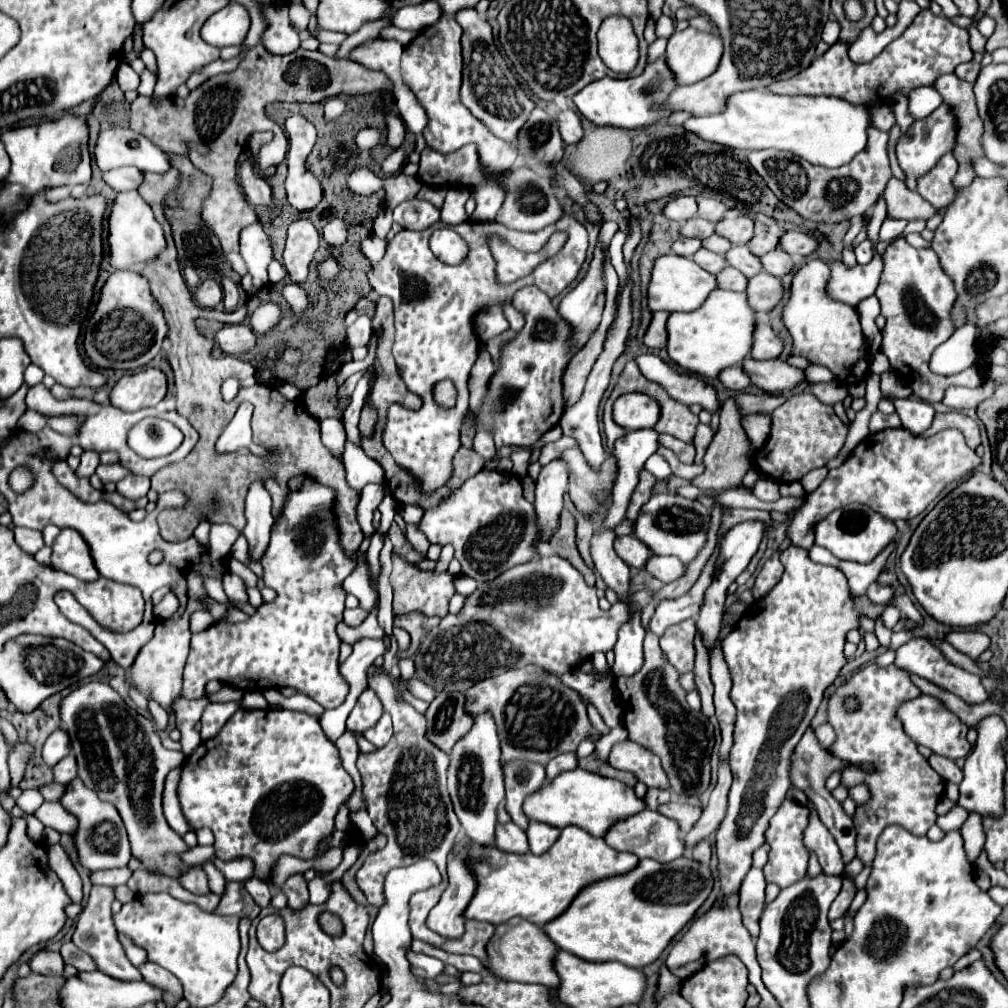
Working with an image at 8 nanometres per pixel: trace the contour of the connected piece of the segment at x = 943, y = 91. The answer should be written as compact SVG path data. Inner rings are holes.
M945 74L941 78L935 80L933 88L941 94L943 104L947 104L953 110L953 116L957 120L957 136L955 136L955 146L953 146L953 156L957 158L958 171L952 181L956 189L965 188L971 184L971 180L975 178L975 170L973 170L973 162L977 158L983 158L983 148L981 148L981 118L977 114L977 106L975 106L975 96L973 96L973 84L959 80L955 74Z

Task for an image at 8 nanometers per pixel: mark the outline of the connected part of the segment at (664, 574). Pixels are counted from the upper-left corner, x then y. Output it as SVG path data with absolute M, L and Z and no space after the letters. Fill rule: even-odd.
M653 554L645 562L643 570L647 574L655 576L657 580L661 580L663 584L667 584L667 582L677 580L677 576L681 576L681 572L685 570L685 566L683 566L681 560L677 560L673 556L657 556L657 554Z

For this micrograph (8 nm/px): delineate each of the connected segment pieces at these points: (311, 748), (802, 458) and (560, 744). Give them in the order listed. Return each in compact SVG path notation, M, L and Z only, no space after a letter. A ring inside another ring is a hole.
M241 710L235 712L225 726L219 730L219 734L207 742L201 742L193 754L189 754L183 762L181 768L181 780L177 786L177 796L179 796L179 804L183 810L183 816L187 820L187 824L191 826L191 830L199 830L199 828L209 828L215 834L215 858L221 860L235 860L235 858L251 858L255 864L255 878L269 882L271 878L271 870L277 864L277 860L285 854L301 858L301 860L313 860L317 856L319 844L333 832L333 822L335 816L341 808L341 804L345 804L349 800L353 792L353 782L349 778L349 774L343 770L341 766L341 758L339 758L339 750L337 746L323 734L321 726L319 726L319 718L303 714L303 712L293 712L293 710Z
M811 392L789 396L783 406L775 410L775 422L765 446L753 456L755 466L763 476L775 482L795 482L807 472L825 466L825 462L841 450L847 436L847 428L835 414L833 406L821 404Z
M535 664L509 668L499 676L485 678L465 694L467 708L473 716L485 710L493 712L501 736L501 762L523 758L545 766L551 758L563 752L575 752L579 742L587 736L599 740L599 734L591 734L593 726L589 724L587 706L579 692L565 686L557 674L545 672Z

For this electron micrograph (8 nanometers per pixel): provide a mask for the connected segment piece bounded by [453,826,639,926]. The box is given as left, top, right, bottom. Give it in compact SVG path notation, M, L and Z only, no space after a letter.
M577 826L563 828L557 842L541 856L535 856L531 852L509 854L495 848L493 844L479 846L473 840L467 840L467 836L463 836L453 846L453 852L465 854L465 862L477 882L473 900L463 912L465 920L481 920L495 926L513 916L525 918L535 926L543 926L549 920L557 918L587 884L625 874L639 862L637 856L629 852L617 852L609 848L603 838L589 836Z

